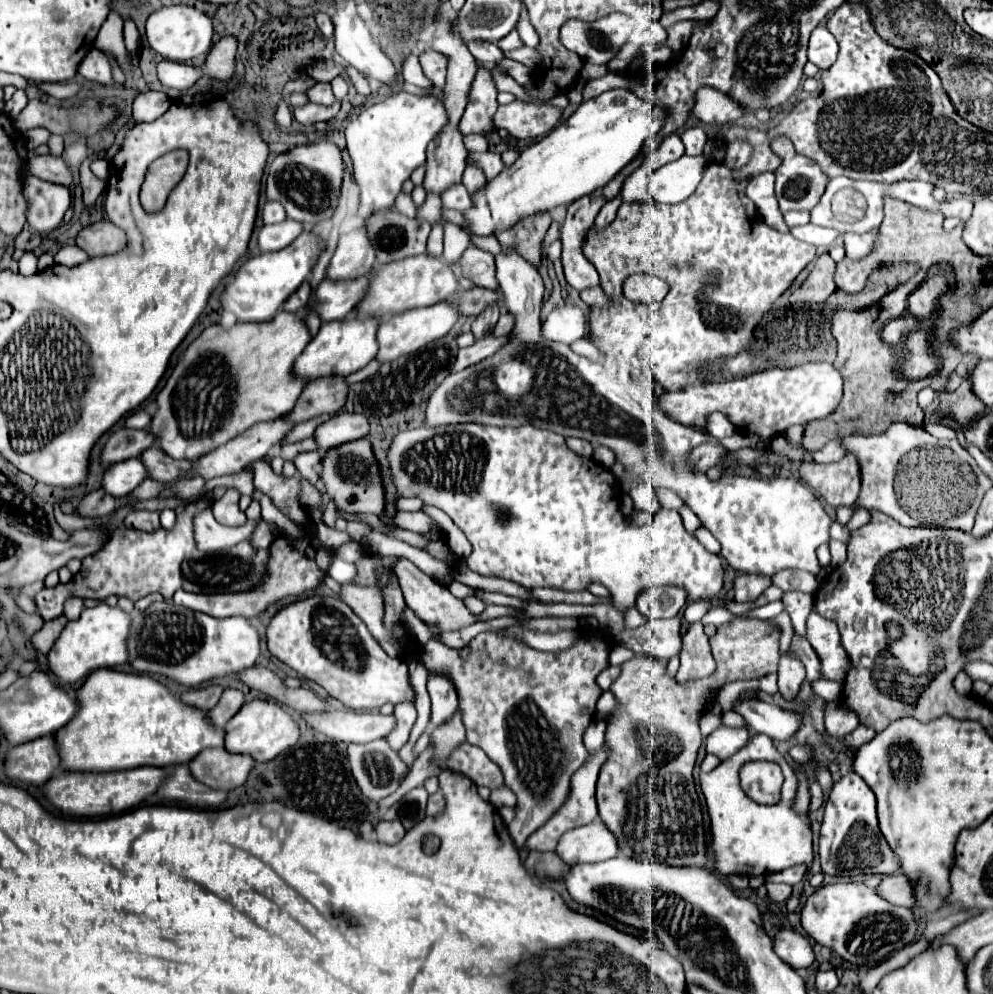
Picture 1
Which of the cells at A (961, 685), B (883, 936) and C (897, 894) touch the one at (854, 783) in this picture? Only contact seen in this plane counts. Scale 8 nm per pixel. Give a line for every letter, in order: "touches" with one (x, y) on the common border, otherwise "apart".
A: apart
B: touches (849, 879)
C: touches (890, 874)

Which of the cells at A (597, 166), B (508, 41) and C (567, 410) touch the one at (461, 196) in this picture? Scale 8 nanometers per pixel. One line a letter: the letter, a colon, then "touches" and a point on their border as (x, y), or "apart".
A: touches (471, 203)
B: apart
C: apart

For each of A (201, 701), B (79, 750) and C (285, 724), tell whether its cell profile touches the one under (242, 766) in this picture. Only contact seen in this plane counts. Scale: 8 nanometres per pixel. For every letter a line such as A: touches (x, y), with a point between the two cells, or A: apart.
A: apart
B: touches (203, 750)
C: touches (239, 753)

